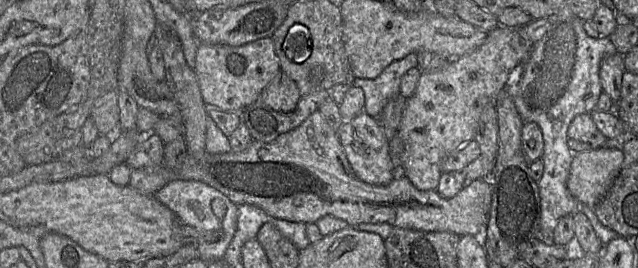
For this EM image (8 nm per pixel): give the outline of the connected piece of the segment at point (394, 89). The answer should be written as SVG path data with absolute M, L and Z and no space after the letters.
M411 53L392 62L375 79L355 78L353 85L363 89L365 93L364 112L378 118L387 103L400 94L402 76L417 65L417 53Z

